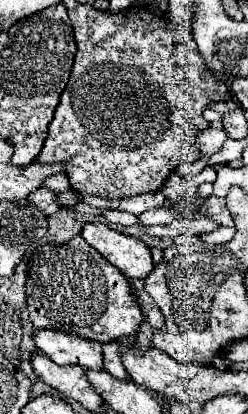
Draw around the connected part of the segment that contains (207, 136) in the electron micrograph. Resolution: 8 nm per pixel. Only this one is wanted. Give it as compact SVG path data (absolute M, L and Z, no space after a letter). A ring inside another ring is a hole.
M209 128L207 132L199 134L195 140L199 140L199 144L201 144L201 154L203 154L203 156L211 156L211 154L215 154L217 150L221 150L223 142L227 140L227 134L225 134L223 130L213 130L213 128Z

